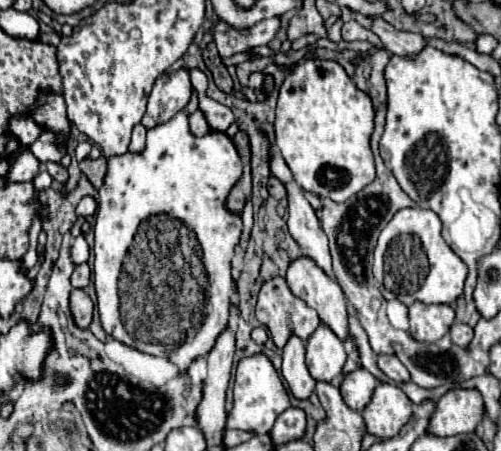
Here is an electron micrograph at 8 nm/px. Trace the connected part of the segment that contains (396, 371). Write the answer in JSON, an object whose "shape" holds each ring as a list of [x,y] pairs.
{"shape":[[[381,354],[379,356],[379,368],[395,382],[409,382],[409,372],[407,368],[399,362],[399,358],[395,356],[387,356],[387,354]]]}

